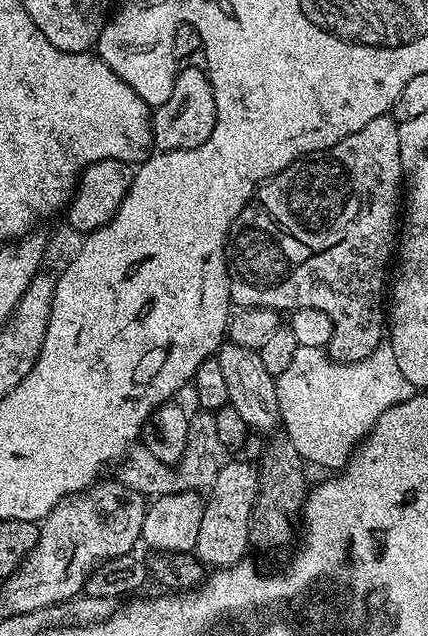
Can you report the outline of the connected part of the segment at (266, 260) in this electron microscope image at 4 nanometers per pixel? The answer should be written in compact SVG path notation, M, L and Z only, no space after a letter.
M389 114L368 121L368 125L364 125L364 129L344 137L344 141L332 145L326 151L317 151L314 155L306 156L305 159L298 159L292 165L288 165L280 174L267 179L230 226L226 268L230 278L231 304L238 309L268 307L271 311L279 313L289 313L296 309L320 309L324 313L328 313L328 317L334 326L334 335L328 344L330 358L337 360L339 364L348 364L368 357L370 353L384 343L384 299L382 303L382 290L385 287L387 290L388 287L386 262L389 259L391 262L392 252L396 247L396 228L400 223L400 192L403 187L400 133L398 132L398 123Z

